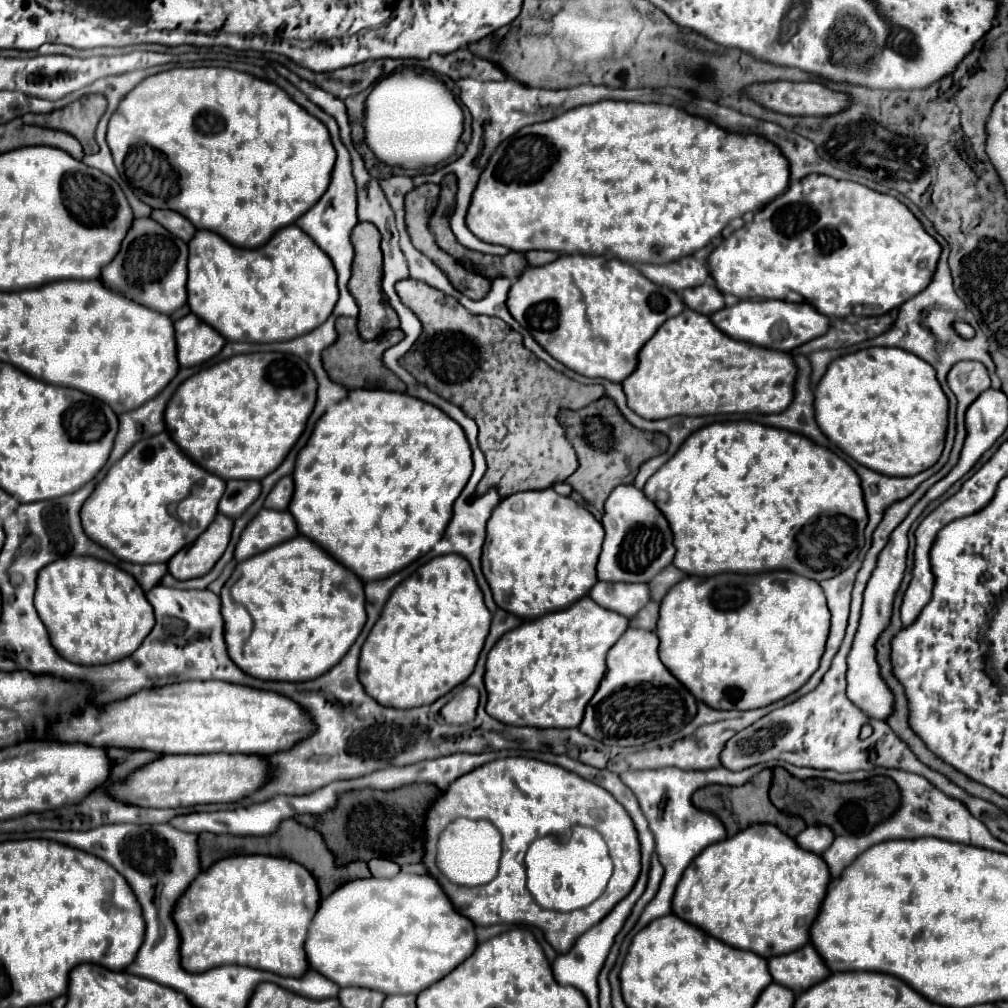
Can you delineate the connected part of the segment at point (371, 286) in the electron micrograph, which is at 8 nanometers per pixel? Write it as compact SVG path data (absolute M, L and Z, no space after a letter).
M360 222L352 230L352 246L354 246L354 262L352 262L352 278L348 282L348 290L358 304L358 332L364 340L378 338L384 330L398 328L398 316L390 308L382 288L382 250L380 250L380 232L370 222Z

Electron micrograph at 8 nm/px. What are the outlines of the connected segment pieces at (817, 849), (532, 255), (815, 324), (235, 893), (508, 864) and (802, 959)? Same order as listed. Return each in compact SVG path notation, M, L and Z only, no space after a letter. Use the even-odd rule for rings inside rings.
M808 826L794 840L800 848L814 852L814 854L822 854L832 844L834 834L828 826Z
M532 250L532 252L526 252L524 254L528 266L544 266L544 264L550 264L558 258L558 254L554 252L540 252L540 250Z
M742 300L736 306L718 310L714 316L710 316L710 320L718 330L724 330L724 334L732 336L734 340L744 340L748 344L778 352L790 352L828 330L828 318L816 312L812 306L778 300Z
M230 856L202 870L176 900L172 920L180 934L180 962L186 972L224 964L302 976L308 970L304 940L318 910L320 894L312 874L286 858Z
M500 758L488 762L486 766L480 766L478 770L472 770L470 774L464 774L454 784L450 784L440 798L436 798L430 804L424 818L424 826L426 826L426 844L424 844L426 852L422 862L428 868L428 874L442 886L452 906L456 906L456 910L462 916L470 918L476 926L490 926L500 922L536 926L544 932L548 944L558 954L570 950L570 946L574 946L580 934L584 934L590 926L594 926L594 922L600 922L632 890L640 874L638 834L628 812L622 810L622 806L614 800L614 796L604 788L580 778L578 774L572 774L560 766L532 758ZM460 816L474 820L478 818L490 820L502 834L500 872L492 884L478 888L454 886L440 874L440 870L434 864L436 842L440 832ZM574 824L594 828L604 836L610 858L614 862L614 874L608 882L606 892L590 906L574 912L544 910L534 902L532 894L526 888L526 868L524 868L526 850L538 836L570 834L570 828Z
M806 944L790 954L774 956L768 960L768 966L772 980L780 986L786 986L796 996L808 990L810 986L822 982L822 978L830 974L830 970L826 968L812 944Z

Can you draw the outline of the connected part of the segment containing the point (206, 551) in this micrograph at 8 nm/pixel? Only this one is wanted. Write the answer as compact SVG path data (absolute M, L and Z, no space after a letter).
M218 514L210 528L200 534L200 538L184 552L182 550L168 562L168 572L178 580L200 578L212 570L212 566L224 554L232 534L232 520Z

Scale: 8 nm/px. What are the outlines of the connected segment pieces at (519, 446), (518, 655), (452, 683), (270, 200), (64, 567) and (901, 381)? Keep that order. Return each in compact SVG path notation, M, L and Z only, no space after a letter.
M412 278L400 280L396 284L396 294L404 302L404 306L408 306L422 322L422 334L406 354L406 360L404 356L400 358L402 366L420 384L430 388L444 400L454 402L458 408L462 408L466 416L470 416L478 424L478 444L486 456L488 470L480 480L476 494L482 496L490 488L496 488L500 498L508 498L524 490L552 488L556 482L564 482L570 474L574 474L574 470L578 468L576 452L566 440L564 428L558 424L556 416L560 408L580 410L590 402L602 398L604 388L600 384L578 384L566 378L564 374L552 370L550 366L546 366L546 362L542 362L530 350L524 348L522 336L514 332L506 322L502 322L500 318L470 314L454 298L442 294L440 290L434 290L432 286L426 286L424 282Z
M584 596L566 610L526 620L518 628L506 632L488 652L484 686L488 692L486 712L502 724L534 726L534 728L578 728L582 714L606 672L606 652L628 628L628 618L604 610L590 596Z
M458 554L438 556L428 564L420 566L390 594L378 622L374 624L362 646L358 680L362 680L362 688L366 688L370 698L374 698L382 706L414 708L422 704L432 704L472 674L478 654L488 636L490 620L492 614L484 604L482 592L466 558L460 558Z
M175 67L168 72L160 72L142 80L134 90L130 90L130 94L126 94L126 98L122 98L122 102L118 104L118 110L112 114L106 142L112 150L118 172L126 178L132 192L142 202L146 202L152 208L170 208L182 214L184 218L188 218L196 230L210 230L210 232L222 234L226 242L240 248L264 246L274 236L274 232L294 224L302 214L306 214L306 210L310 210L310 206L314 206L314 202L318 202L318 198L324 194L330 182L330 174L332 174L334 158L336 158L326 126L318 118L302 110L302 106L298 106L282 88L244 72L217 67Z
M90 556L58 558L42 568L34 604L58 654L82 666L110 664L130 656L154 626L152 606L138 582L114 564Z
M866 348L832 360L814 390L814 418L824 436L858 464L884 476L914 476L928 470L942 454L948 400L936 380L936 372L912 352L898 348Z

